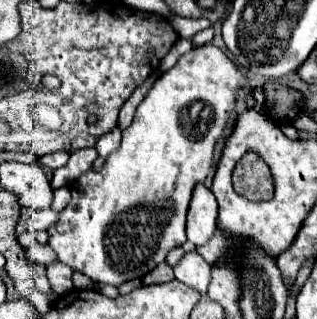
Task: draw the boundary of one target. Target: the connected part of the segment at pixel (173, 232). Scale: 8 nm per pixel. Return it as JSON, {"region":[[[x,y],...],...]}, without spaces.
{"region":[[[200,45],[178,59],[178,63],[156,79],[144,101],[138,105],[132,125],[122,131],[120,147],[106,157],[106,175],[86,171],[72,183],[72,199],[60,213],[60,221],[48,227],[48,245],[58,255],[58,261],[88,275],[96,283],[122,285],[150,273],[160,265],[168,251],[186,241],[186,211],[196,183],[202,183],[212,165],[214,145],[224,131],[226,119],[234,111],[236,97],[246,97],[250,91],[244,85],[238,67],[214,45]]]}

